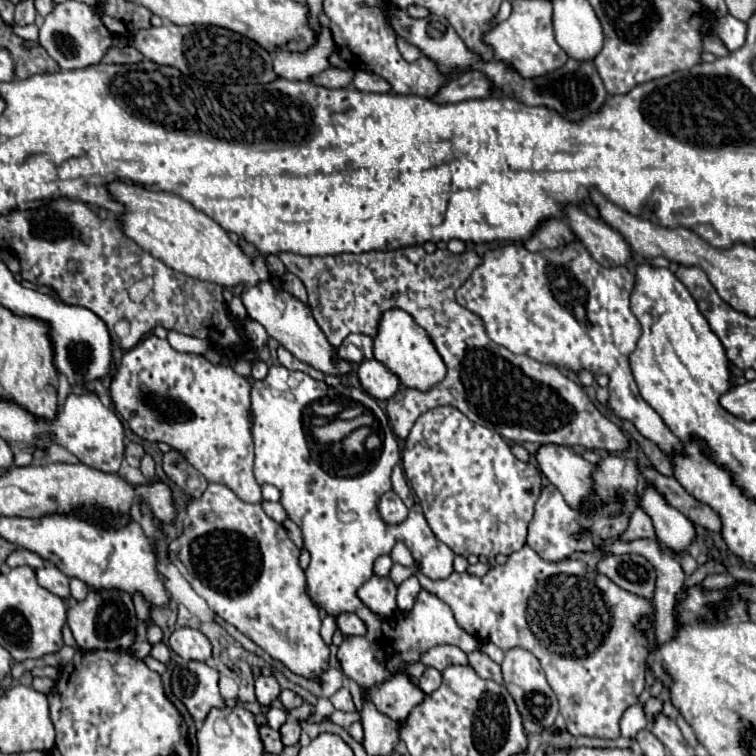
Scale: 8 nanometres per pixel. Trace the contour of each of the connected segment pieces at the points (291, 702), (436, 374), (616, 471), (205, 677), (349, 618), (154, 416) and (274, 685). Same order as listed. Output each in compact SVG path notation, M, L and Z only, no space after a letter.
M282 690L282 694L280 694L280 702L284 704L284 708L286 708L286 710L290 710L290 708L300 706L304 700L302 700L300 696L296 696L294 692L290 692L290 690Z
M398 308L392 312L384 312L382 316L380 332L374 338L374 358L382 362L392 374L396 374L404 388L428 392L446 376L446 364L440 360L440 354L436 352L436 348L432 348L428 334L420 330L414 324L414 320L406 312L400 312Z
M608 454L594 466L594 492L590 496L590 512L576 510L568 506L560 490L552 484L542 488L540 498L536 502L534 518L528 524L526 544L546 562L562 562L574 552L596 552L602 546L610 546L616 542L622 532L628 528L630 516L636 508L636 488L640 480L638 462L630 458L620 458L616 454Z
M186 662L172 672L172 692L188 708L194 722L202 722L212 708L222 708L218 672L204 662Z
M342 612L336 616L336 626L338 630L344 634L344 636L362 636L364 634L364 622L356 616L356 614L350 614L350 612Z
M149 334L134 348L124 352L120 368L110 384L110 396L134 434L144 440L160 440L176 448L198 472L204 474L208 482L228 486L240 500L252 504L260 504L264 500L260 484L252 472L252 422L248 418L250 382L244 376L238 376L228 364L212 364L200 354L180 354L168 344L168 340Z
M260 676L256 680L256 698L262 706L270 706L270 702L278 698L278 694L280 694L280 684L276 682L274 676L268 676L268 678Z

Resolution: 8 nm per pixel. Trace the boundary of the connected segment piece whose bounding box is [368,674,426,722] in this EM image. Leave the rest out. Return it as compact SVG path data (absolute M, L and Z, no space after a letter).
M396 674L392 680L386 680L380 688L372 688L368 698L392 720L406 720L414 706L418 706L426 694L410 680L406 674Z

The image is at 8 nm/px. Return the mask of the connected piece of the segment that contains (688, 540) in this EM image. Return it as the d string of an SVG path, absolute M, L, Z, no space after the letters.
M650 484L638 498L638 506L642 506L652 518L658 542L674 554L686 552L688 546L696 540L694 524L684 514L676 512L676 508L668 506L660 492L656 492L656 488L652 488Z

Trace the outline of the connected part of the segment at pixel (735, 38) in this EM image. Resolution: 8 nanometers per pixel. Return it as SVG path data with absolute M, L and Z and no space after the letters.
M730 14L720 18L720 40L730 52L742 48L746 42L746 22Z

